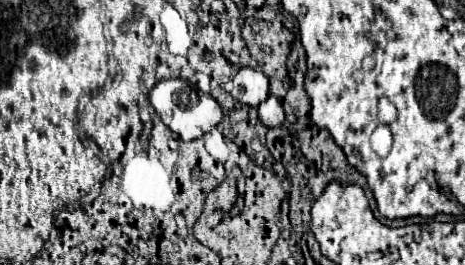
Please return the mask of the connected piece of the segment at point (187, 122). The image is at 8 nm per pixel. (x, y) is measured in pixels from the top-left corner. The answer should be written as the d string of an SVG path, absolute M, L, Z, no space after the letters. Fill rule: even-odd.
M166 79L166 81L158 81L154 85L154 89L150 91L150 101L156 109L156 113L162 117L162 121L176 133L180 135L184 141L192 141L202 137L204 133L208 133L212 127L216 127L222 117L224 111L220 107L220 103L210 95L210 93L202 93L198 91L198 87L190 85L184 79Z

